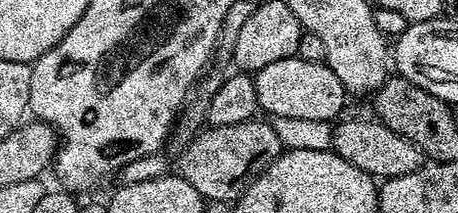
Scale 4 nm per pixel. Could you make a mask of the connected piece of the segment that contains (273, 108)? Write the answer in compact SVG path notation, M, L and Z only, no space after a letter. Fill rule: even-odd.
M298 56L279 59L279 63L270 63L259 70L255 80L257 104L264 112L265 109L269 112L270 118L290 117L333 123L342 116L341 108L347 100L345 85L339 83L339 75L335 75L325 61L305 61Z

